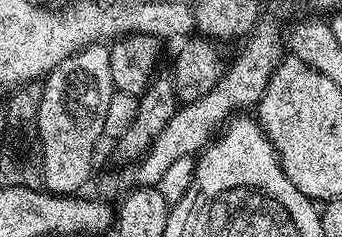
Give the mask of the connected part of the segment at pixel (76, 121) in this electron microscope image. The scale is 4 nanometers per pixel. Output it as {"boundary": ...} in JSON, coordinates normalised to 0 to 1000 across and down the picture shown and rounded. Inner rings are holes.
{"boundary":[[[281,181],[225,215],[140,308],[123,456],[126,578],[135,595],[135,692],[123,793],[164,823],[219,823],[254,781],[278,696],[278,624],[301,578],[319,418],[339,376],[322,295],[322,203]]]}

